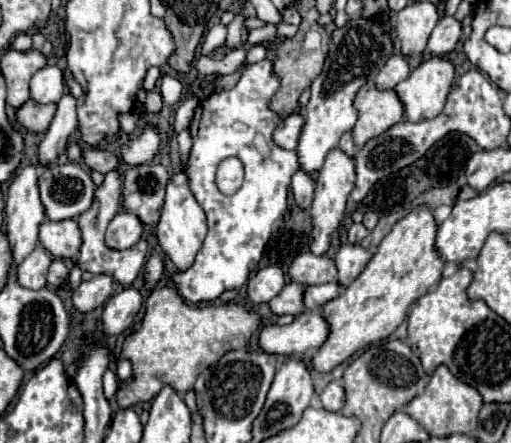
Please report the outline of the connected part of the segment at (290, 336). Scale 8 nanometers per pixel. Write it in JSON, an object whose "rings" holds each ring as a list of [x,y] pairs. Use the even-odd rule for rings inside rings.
{"rings":[[[320,310],[304,312],[288,326],[264,326],[260,330],[258,346],[266,354],[310,354],[322,346],[326,340],[328,326]]]}

